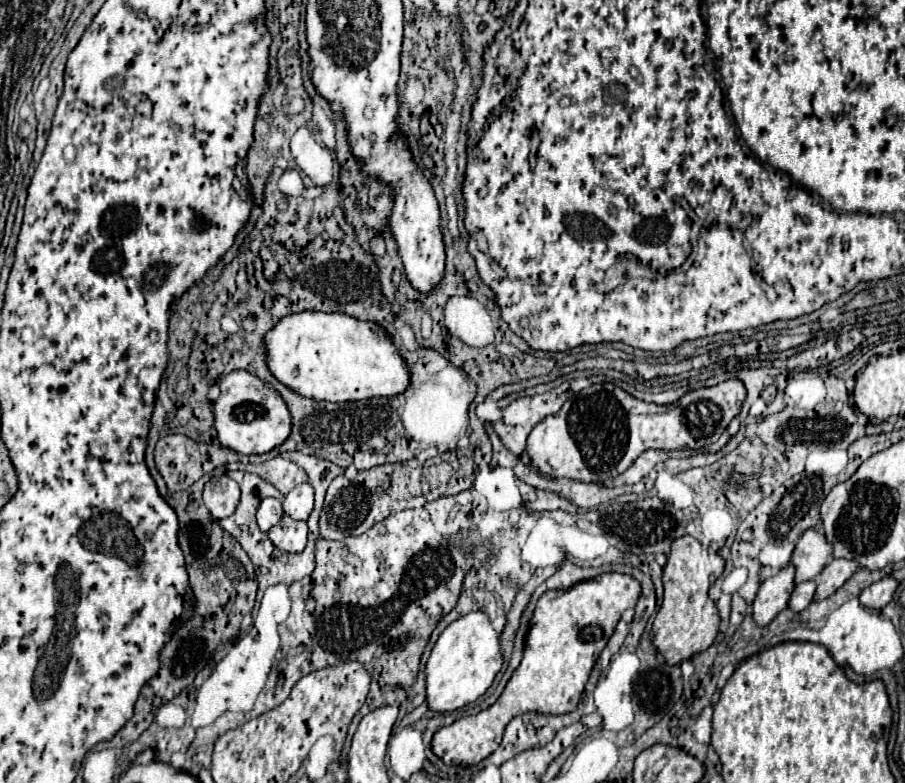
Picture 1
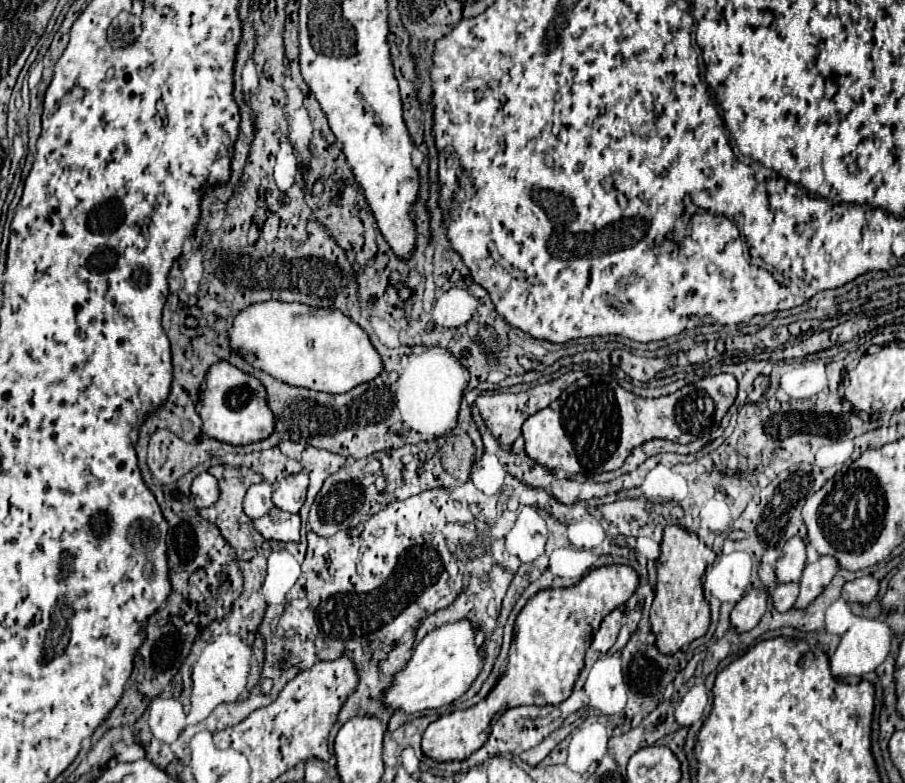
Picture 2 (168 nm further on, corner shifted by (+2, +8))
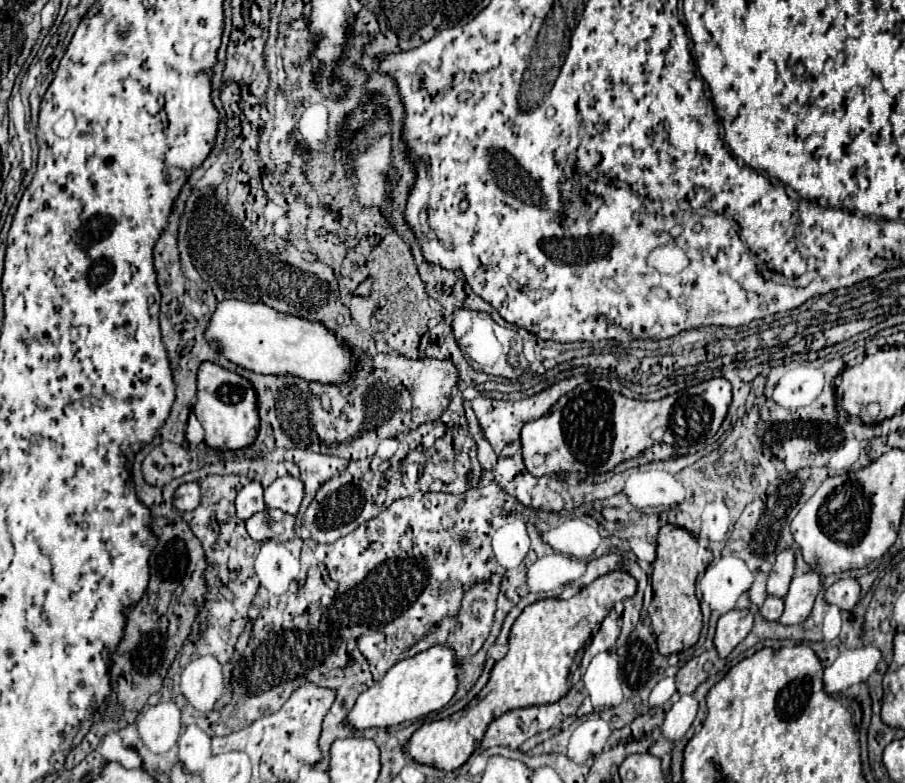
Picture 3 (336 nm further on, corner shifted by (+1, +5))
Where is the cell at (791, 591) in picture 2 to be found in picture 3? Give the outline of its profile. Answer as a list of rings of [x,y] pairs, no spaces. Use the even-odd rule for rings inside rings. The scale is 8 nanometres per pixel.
[[[769,596],[765,600],[765,604],[761,606],[761,616],[765,620],[779,620],[781,614],[783,614],[783,600],[775,598],[775,596]]]

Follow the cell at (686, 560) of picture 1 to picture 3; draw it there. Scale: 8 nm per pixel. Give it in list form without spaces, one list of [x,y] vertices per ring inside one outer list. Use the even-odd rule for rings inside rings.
[[[671,524],[661,526],[657,536],[657,560],[653,562],[651,576],[653,600],[648,614],[659,644],[659,652],[663,656],[687,650],[699,640],[703,616],[699,600],[695,596],[695,580],[707,568],[707,564],[711,564],[711,560],[713,560],[711,550],[703,548],[693,534]]]

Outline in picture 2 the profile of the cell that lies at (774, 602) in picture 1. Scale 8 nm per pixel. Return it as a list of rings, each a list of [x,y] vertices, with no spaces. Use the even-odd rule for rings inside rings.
[[[766,587],[752,589],[750,593],[746,593],[746,597],[742,597],[742,601],[738,601],[730,613],[732,627],[738,633],[754,629],[766,611],[766,601],[768,601],[768,589]]]

